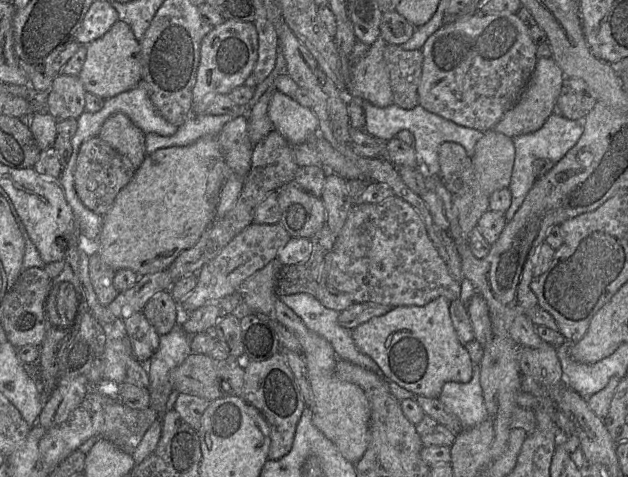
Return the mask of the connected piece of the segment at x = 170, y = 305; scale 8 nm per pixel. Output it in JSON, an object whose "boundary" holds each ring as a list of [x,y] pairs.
{"boundary":[[[169,290],[156,293],[142,312],[160,336],[169,333],[181,320],[179,303],[174,300]]]}

